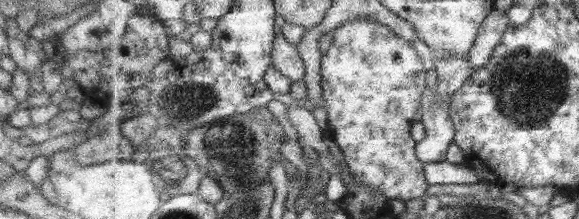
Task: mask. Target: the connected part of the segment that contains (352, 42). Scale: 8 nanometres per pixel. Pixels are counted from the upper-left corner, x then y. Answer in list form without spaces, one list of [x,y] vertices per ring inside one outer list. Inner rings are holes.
[[[358,18],[343,23],[334,31],[334,40],[326,55],[322,58],[322,89],[324,108],[328,113],[328,129],[334,137],[335,143],[345,155],[345,162],[349,165],[349,169],[355,180],[362,185],[370,188],[376,188],[381,191],[387,198],[400,199],[408,201],[408,199],[418,199],[424,196],[430,187],[429,180],[424,173],[424,162],[416,157],[416,140],[413,139],[413,123],[416,122],[416,114],[422,105],[422,95],[428,87],[426,83],[426,73],[428,70],[424,65],[424,60],[413,46],[413,41],[402,39],[393,29],[387,25],[380,23],[372,18]]]

